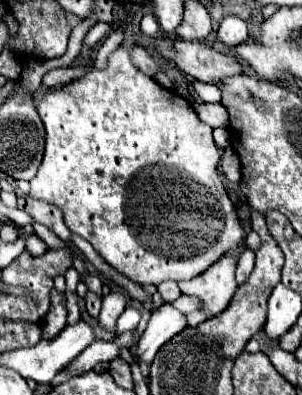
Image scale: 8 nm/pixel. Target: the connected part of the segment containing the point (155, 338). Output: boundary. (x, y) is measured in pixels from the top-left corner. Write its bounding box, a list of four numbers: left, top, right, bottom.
[136,303,188,363]

